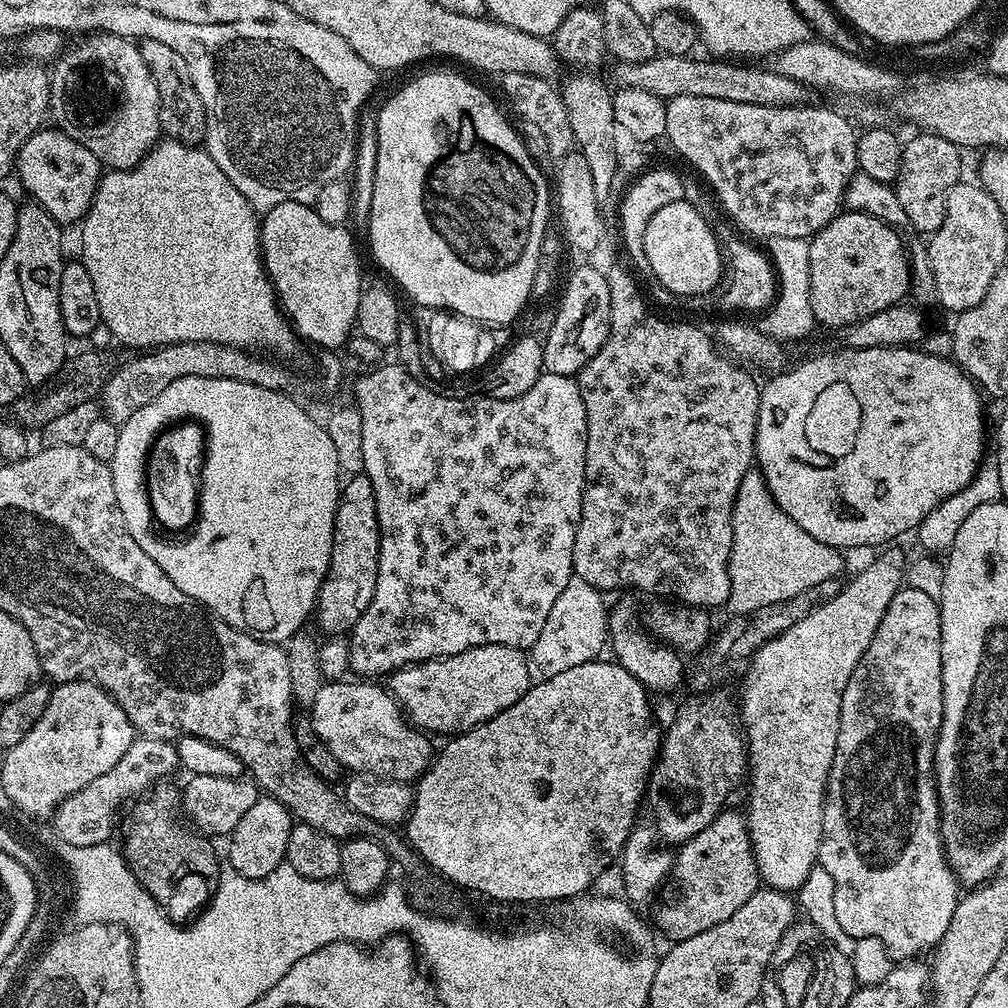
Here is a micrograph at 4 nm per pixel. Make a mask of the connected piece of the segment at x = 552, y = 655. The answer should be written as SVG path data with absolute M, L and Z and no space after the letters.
M574 578L568 583L566 590L558 594L554 607L550 610L550 618L546 618L546 626L542 626L542 634L538 634L538 642L534 642L530 650L530 660L537 673L544 672L540 674L545 677L562 674L562 670L571 670L573 666L582 666L591 660L599 660L605 655L606 645L610 640L608 634L610 608L607 603L604 605L604 600L606 600L605 593L599 588L590 586L590 582L582 582L579 578Z

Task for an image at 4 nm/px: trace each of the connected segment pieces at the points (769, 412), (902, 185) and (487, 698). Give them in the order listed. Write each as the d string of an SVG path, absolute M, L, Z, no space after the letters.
M897 346L895 348L845 348L841 347L840 352L828 352L825 356L816 356L813 360L804 360L797 368L792 368L789 372L784 372L781 376L776 376L767 385L766 383L760 390L760 405L758 406L758 426L756 427L756 455L754 457L755 463L758 465L758 471L764 475L766 486L770 490L770 494L774 498L774 502L782 509L790 518L794 518L794 522L798 522L798 526L802 526L802 530L806 530L806 534L810 534L814 538L818 538L818 542L826 542L826 546L831 548L838 548L847 550L847 548L864 548L867 544L884 544L889 542L896 542L899 536L904 536L908 531L910 533L916 530L923 519L939 503L944 499L950 498L951 495L962 490L967 486L976 474L976 469L982 463L984 452L984 404L982 393L979 388L973 384L971 378L961 370L951 359L945 358L943 360L940 356L931 356L928 352L916 352L915 347L912 346Z
M916 134L912 141L904 144L902 166L894 181L896 197L906 210L909 225L920 232L931 234L942 226L942 218L946 218L946 198L948 192L956 184L961 183L960 155L961 149L946 138L931 134Z
M487 644L439 660L407 664L387 677L386 687L413 728L428 734L459 734L502 714L506 706L514 706L528 692L533 680L529 657L521 649Z

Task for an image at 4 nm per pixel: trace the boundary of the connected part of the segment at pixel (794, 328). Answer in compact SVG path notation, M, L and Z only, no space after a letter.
M770 238L766 242L766 255L772 261L776 274L776 299L763 313L762 331L777 342L800 340L817 327L814 310L810 306L810 246L805 238Z

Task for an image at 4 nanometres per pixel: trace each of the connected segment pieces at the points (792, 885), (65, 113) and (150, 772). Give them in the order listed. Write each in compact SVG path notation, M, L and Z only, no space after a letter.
M896 546L884 551L888 550L870 561L849 584L845 583L837 596L821 602L802 622L794 622L790 630L756 649L746 664L748 673L740 688L738 720L746 741L748 833L761 881L779 892L792 894L800 889L820 858L824 793L828 791L828 775L838 742L842 694L862 654L866 654L874 630L878 630L886 606L890 606L906 580L906 556Z
M92 34L85 40L88 41L78 45L73 52L65 51L55 61L56 69L51 69L51 119L56 119L53 121L60 131L90 149L100 159L101 165L112 170L133 168L134 165L143 162L162 136L159 124L158 86L155 85L139 47L129 37Z
M149 736L133 739L130 750L118 758L118 763L102 778L94 778L90 786L82 786L70 798L56 807L50 823L56 827L57 841L70 846L94 846L109 843L116 828L116 815L120 807L131 805L137 798L152 791L157 784L167 781L172 771L180 768L180 759L173 741L159 740Z

